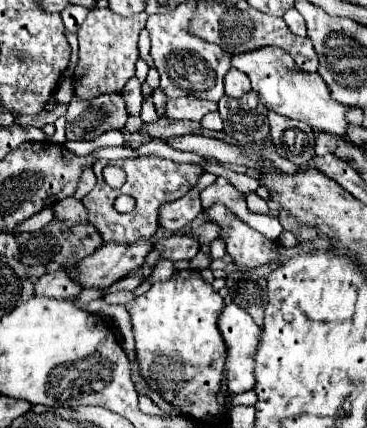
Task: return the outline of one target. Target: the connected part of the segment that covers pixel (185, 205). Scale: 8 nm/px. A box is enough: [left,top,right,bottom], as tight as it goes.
[160,172,216,232]

